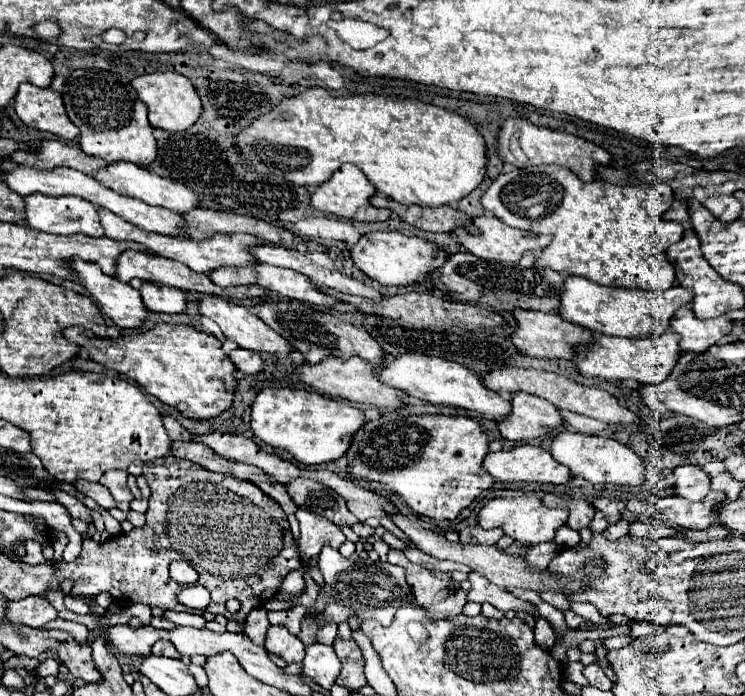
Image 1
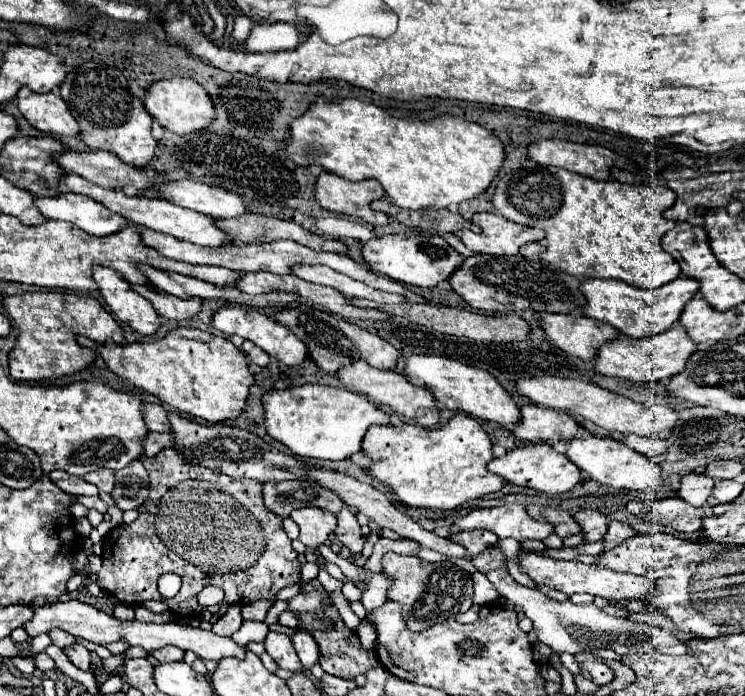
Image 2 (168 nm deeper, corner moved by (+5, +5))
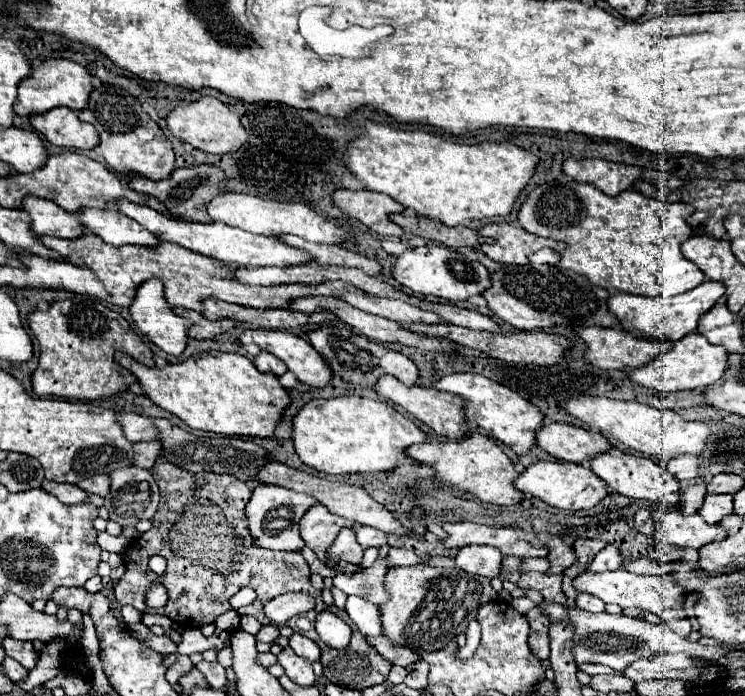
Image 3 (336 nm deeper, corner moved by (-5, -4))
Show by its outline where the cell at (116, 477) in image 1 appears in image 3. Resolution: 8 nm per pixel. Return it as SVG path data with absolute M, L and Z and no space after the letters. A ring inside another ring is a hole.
M98 475L98 477L86 479L86 481L78 481L76 485L80 485L80 489L84 489L90 495L106 497L108 491L110 491L110 477L108 475Z

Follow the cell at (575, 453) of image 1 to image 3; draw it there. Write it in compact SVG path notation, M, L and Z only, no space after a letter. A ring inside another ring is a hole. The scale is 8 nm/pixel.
M608 451L608 453L592 457L590 469L600 479L604 479L612 491L626 495L626 497L632 497L632 499L643 499L652 501L652 503L662 501L662 503L670 503L670 505L676 505L678 499L680 499L678 479L664 465L658 465L652 459L628 455L628 453L622 453L622 451Z

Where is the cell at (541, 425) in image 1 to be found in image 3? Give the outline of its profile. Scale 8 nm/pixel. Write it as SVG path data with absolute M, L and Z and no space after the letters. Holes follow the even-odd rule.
M568 423L544 425L536 431L536 443L554 459L568 463L584 463L594 455L612 449L610 441L602 433Z

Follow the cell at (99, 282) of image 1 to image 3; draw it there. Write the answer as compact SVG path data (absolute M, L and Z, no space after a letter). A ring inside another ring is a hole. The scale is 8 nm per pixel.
M150 279L144 285L138 287L134 303L130 307L130 315L134 319L134 323L138 325L140 333L146 335L154 345L158 345L162 351L166 351L168 355L180 357L188 345L188 329L190 329L190 321L178 317L172 307L166 305L166 297L164 297L164 285L158 279Z

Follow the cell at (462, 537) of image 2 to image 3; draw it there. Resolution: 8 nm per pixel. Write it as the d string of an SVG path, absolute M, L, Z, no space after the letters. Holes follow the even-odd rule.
M470 545L462 547L456 555L456 567L470 573L494 579L500 575L500 563L502 555L498 549L492 549L490 545Z

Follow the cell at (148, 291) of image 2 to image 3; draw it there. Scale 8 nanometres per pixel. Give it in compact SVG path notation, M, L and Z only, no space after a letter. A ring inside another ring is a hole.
M174 309L174 313L192 321L192 327L190 327L190 337L192 337L192 339L214 339L216 335L228 333L230 329L238 327L236 321L232 321L232 319L210 321L210 319L206 319L204 315L198 315L198 313L188 311L188 309Z

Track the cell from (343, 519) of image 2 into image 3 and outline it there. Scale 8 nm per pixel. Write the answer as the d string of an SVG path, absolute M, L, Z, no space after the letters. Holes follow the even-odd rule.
M342 529L340 535L336 537L334 545L326 551L326 557L334 563L344 561L344 563L358 565L362 559L362 553L364 553L364 549L358 545L354 529Z

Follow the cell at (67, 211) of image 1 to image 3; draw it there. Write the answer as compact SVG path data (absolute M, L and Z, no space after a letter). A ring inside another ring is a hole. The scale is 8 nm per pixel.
M82 209L76 217L88 227L90 233L102 237L104 243L110 245L142 245L156 247L160 239L144 229L140 223L134 223L130 217L120 213L118 209Z

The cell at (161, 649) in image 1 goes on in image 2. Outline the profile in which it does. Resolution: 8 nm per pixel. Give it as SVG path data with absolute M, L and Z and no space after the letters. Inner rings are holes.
M164 646L152 652L152 656L160 662L180 662L184 658L184 650L176 648L176 646Z

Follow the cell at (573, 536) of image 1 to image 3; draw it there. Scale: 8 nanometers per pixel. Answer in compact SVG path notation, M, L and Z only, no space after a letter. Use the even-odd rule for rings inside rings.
M522 559L522 571L540 571L544 573L550 567L548 559Z

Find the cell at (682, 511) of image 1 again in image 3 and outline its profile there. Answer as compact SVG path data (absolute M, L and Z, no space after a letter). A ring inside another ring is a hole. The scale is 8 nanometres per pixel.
M654 511L652 521L656 541L682 549L700 549L708 543L722 541L724 537L724 531L718 525L708 525L698 513L682 515L678 511Z

